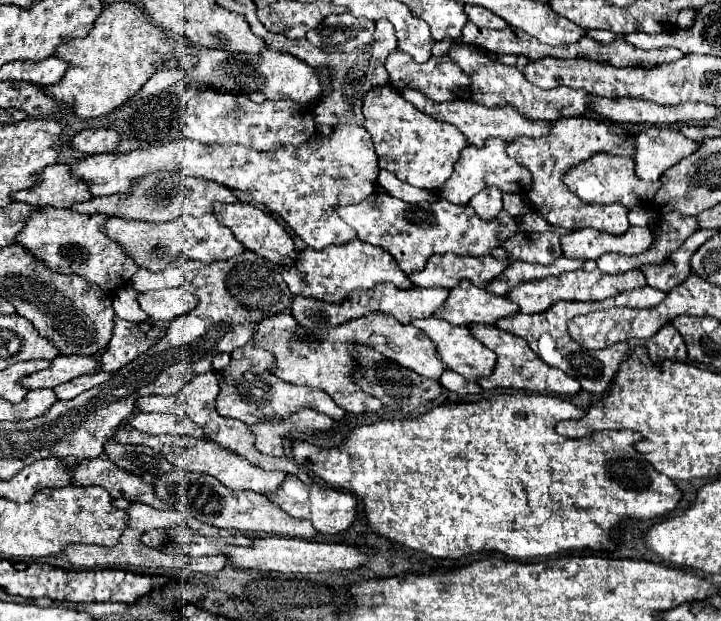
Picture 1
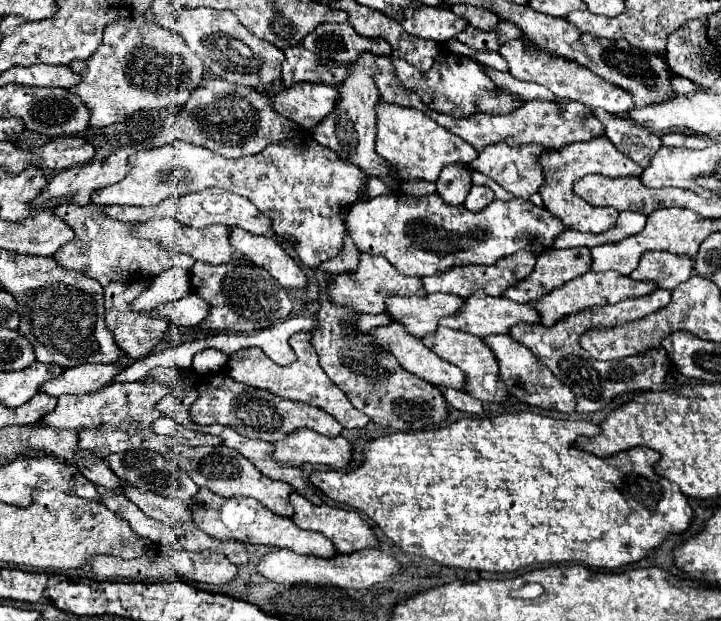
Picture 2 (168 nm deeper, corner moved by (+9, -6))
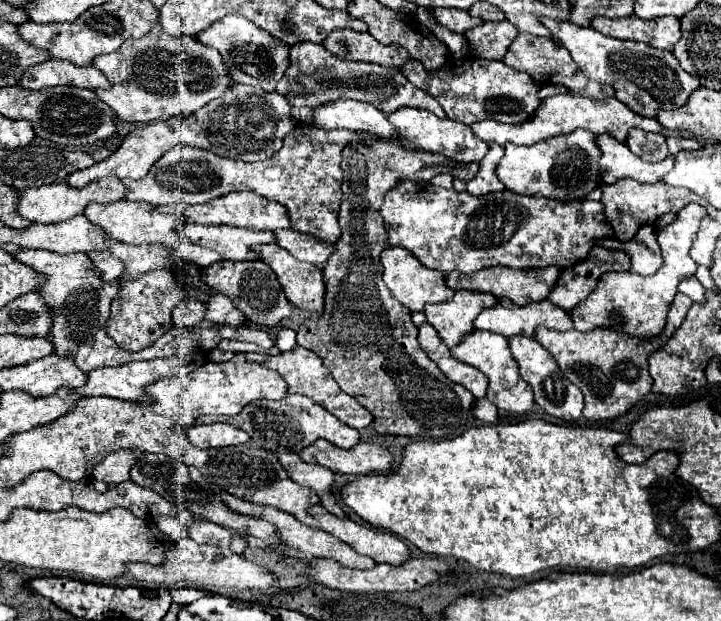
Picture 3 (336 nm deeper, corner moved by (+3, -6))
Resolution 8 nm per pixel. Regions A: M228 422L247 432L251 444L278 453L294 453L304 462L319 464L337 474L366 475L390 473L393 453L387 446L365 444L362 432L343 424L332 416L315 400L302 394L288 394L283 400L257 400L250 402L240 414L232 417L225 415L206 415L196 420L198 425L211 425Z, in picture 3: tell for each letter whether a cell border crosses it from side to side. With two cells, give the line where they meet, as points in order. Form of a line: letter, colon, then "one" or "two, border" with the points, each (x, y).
A: two, border (361, 438), (351, 449), (336, 447), (326, 439), (319, 438), (305, 447), (300, 453)

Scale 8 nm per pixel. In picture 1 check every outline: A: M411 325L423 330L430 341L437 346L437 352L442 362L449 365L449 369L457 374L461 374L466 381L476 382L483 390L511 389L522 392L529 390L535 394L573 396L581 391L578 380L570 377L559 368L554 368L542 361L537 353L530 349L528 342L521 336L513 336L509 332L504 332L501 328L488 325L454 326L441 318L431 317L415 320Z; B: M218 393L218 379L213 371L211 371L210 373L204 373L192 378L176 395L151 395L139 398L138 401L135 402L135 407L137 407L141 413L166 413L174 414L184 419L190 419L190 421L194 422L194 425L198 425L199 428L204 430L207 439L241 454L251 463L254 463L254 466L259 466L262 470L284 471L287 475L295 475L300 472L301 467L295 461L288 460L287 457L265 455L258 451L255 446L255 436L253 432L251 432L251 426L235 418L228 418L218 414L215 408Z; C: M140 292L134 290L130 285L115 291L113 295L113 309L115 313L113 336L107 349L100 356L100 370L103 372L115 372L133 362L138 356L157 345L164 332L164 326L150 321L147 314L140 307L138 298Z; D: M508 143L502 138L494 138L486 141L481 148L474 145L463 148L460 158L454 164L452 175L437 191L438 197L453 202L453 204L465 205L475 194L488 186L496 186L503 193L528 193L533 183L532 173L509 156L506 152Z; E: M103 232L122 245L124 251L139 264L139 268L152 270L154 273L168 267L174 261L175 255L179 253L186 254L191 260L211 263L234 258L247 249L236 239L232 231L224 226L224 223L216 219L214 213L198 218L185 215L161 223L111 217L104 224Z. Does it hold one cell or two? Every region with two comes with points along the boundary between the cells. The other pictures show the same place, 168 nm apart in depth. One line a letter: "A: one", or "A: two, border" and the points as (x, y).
A: two, border (469, 327), (470, 332), (496, 357), (491, 373), (481, 377), (477, 382)
B: one
C: two, border (115, 317), (130, 321), (141, 321), (147, 317)
D: one
E: one

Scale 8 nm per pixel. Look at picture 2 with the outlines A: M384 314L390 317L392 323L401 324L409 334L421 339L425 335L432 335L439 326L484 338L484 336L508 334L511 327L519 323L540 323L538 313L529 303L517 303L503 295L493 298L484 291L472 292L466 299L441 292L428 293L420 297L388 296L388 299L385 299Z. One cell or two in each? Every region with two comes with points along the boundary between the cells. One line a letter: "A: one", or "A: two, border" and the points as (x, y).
A: two, border (464, 299), (455, 313), (444, 315), (438, 321), (439, 325)

